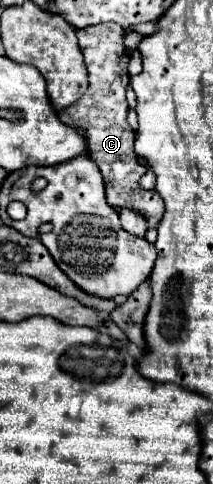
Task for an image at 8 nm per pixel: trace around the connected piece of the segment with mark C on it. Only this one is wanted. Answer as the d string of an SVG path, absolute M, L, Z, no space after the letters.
M103 23L103 25L93 25L87 29L77 31L79 47L85 57L87 73L89 73L89 91L73 105L67 109L59 111L59 119L67 125L81 127L89 135L89 157L97 163L105 189L107 189L107 203L113 205L115 209L129 207L147 217L149 227L157 227L161 217L163 217L163 199L161 195L153 191L145 191L139 187L139 177L147 171L137 155L133 153L133 141L135 141L135 131L127 123L127 101L125 101L125 89L129 83L129 73L127 73L127 63L129 63L129 53L123 47L123 33L127 29L117 25L117 23Z

